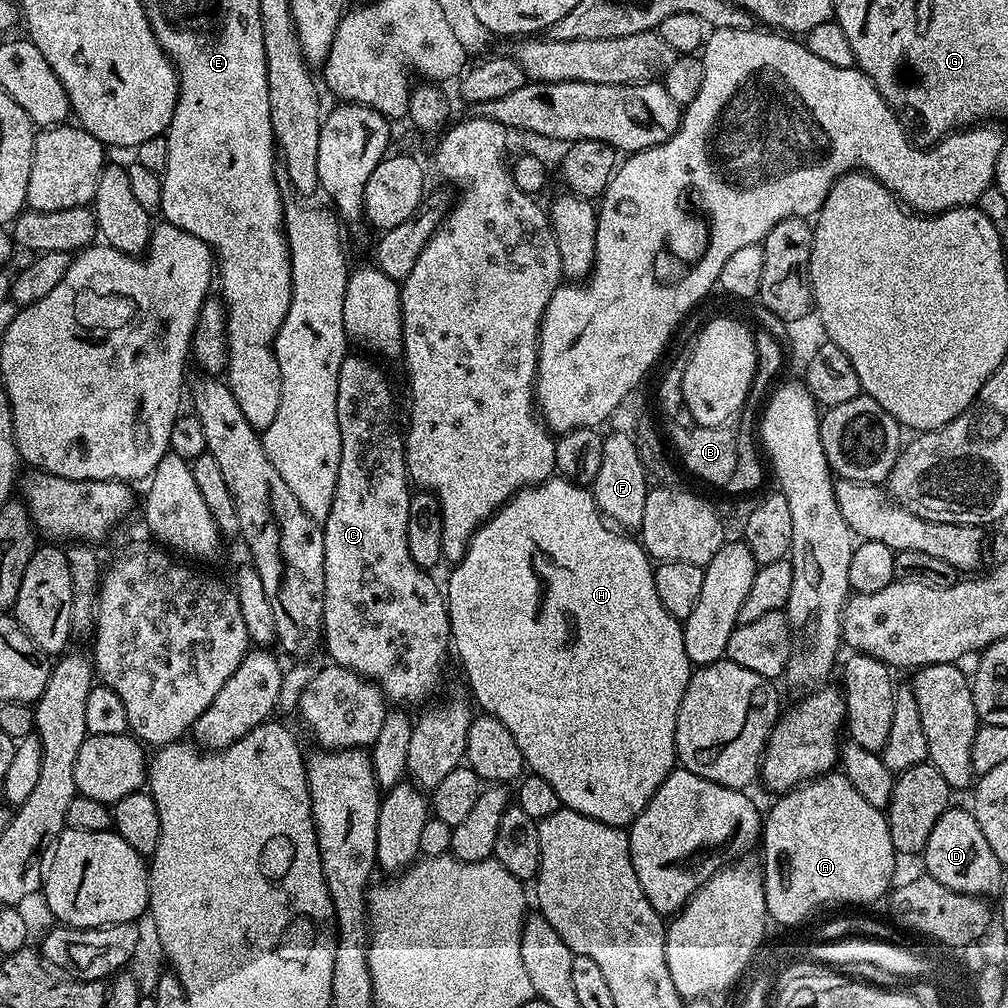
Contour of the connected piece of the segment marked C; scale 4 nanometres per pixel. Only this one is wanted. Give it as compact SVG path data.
M353 354L345 355L342 366L340 367L340 373L338 374L338 434L340 435L340 461L338 462L338 482L334 486L334 502L330 506L330 514L322 521L322 527L324 530L324 577L326 578L326 586L324 587L324 630L322 633L322 644L332 657L330 657L331 663L341 664L344 668L349 668L351 672L357 672L359 676L367 676L372 683L377 684L380 687L380 691L384 693L385 697L393 705L396 706L408 706L404 704L416 704L419 700L424 700L436 687L440 684L440 675L444 672L444 659L447 658L448 652L450 656L450 641L452 638L452 624L448 620L448 601L445 593L436 585L436 580L425 569L420 568L415 562L414 558L410 558L410 546L406 542L406 526L408 525L408 515L410 514L410 502L412 496L408 488L410 489L410 477L408 475L408 463L404 457L404 436L402 435L402 428L396 425L396 400L392 397L392 384L388 381L388 376L379 368L375 359L369 358L364 354L356 354L360 356L352 356Z

